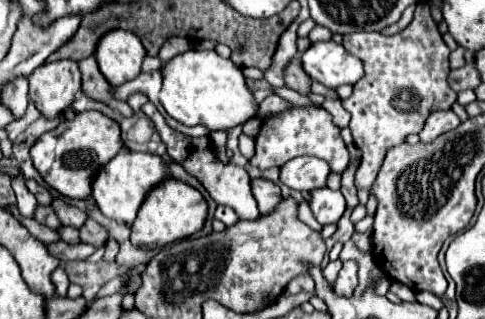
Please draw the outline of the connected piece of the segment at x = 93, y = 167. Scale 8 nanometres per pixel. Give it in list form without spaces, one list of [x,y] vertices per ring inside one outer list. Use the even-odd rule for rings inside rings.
[[[81,112],[75,120],[63,120],[55,130],[43,134],[31,150],[31,158],[43,180],[57,190],[59,194],[85,200],[91,196],[91,184],[99,174],[101,166],[105,166],[117,152],[123,148],[123,140],[119,136],[119,124],[101,112]]]

